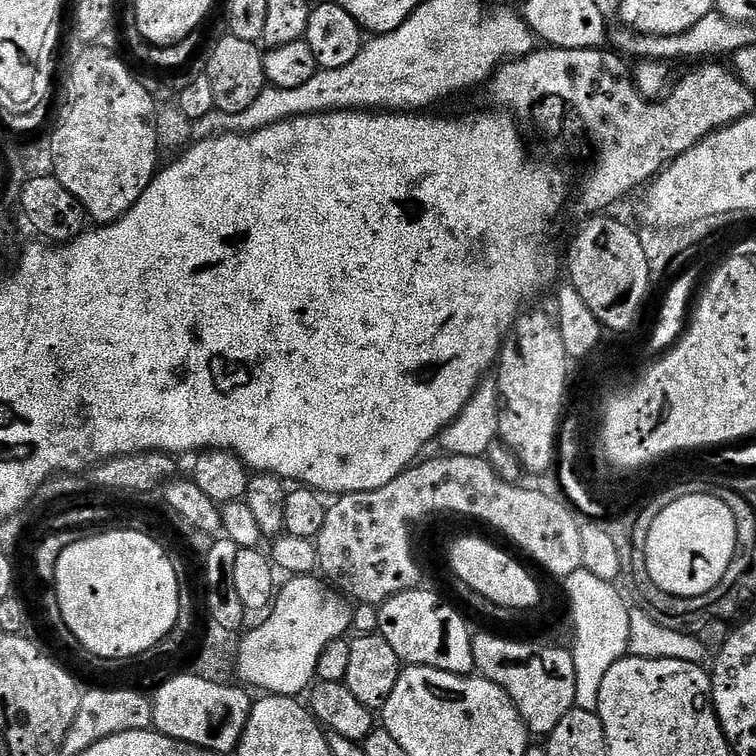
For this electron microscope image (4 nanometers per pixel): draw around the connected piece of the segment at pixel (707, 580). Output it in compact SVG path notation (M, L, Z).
M691 494L666 506L650 526L646 541L646 570L655 587L672 596L701 596L722 582L738 542L734 514L716 494Z

